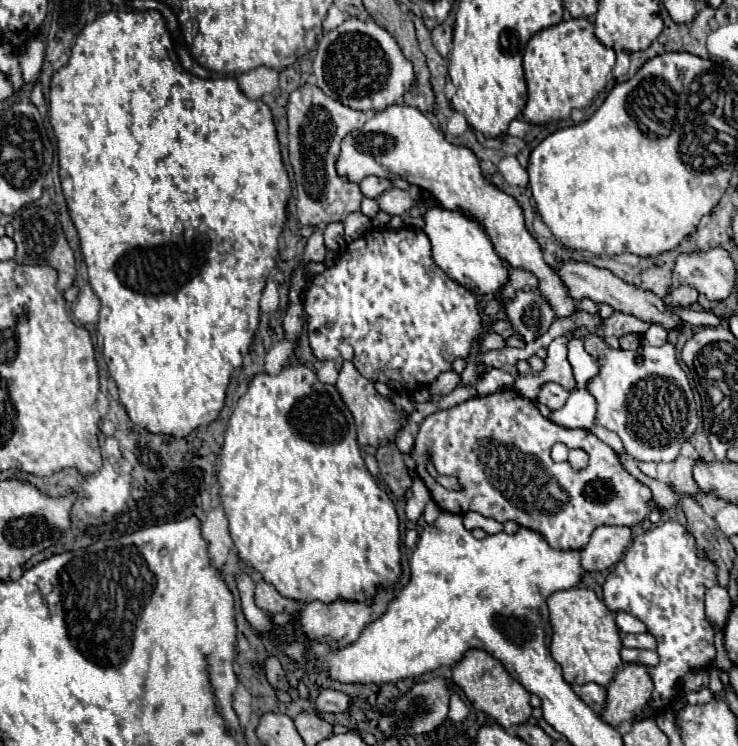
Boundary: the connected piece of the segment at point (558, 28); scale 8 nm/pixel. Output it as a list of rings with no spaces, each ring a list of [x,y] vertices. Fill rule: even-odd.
[[[572,18],[540,30],[524,48],[523,69],[528,84],[528,104],[522,116],[530,124],[560,120],[574,108],[586,108],[606,86],[616,53],[594,36],[594,24],[586,18]]]

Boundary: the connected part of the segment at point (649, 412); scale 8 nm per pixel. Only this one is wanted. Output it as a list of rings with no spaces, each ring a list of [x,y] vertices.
[[[578,330],[574,336],[582,336],[586,350],[600,362],[600,374],[588,384],[590,394],[596,398],[598,404],[598,424],[604,428],[616,432],[626,448],[626,454],[632,456],[638,462],[674,462],[678,458],[680,446],[686,438],[696,430],[698,418],[696,418],[696,402],[692,396],[692,388],[688,384],[688,378],[684,370],[678,366],[676,360],[676,344],[666,342],[662,346],[650,346],[644,344],[640,350],[610,350],[602,338]]]

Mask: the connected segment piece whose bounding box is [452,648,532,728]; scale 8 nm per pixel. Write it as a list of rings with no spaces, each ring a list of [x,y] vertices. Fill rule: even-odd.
[[[470,648],[464,652],[462,660],[452,668],[452,680],[478,712],[492,716],[502,728],[524,724],[530,718],[530,692],[516,678],[512,678],[494,656],[490,656],[482,648]]]

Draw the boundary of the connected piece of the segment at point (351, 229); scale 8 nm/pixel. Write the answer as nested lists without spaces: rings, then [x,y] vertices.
[[[352,212],[352,216],[348,216],[344,220],[344,240],[352,242],[358,240],[362,236],[360,230],[370,230],[370,218],[364,216],[362,212]]]

